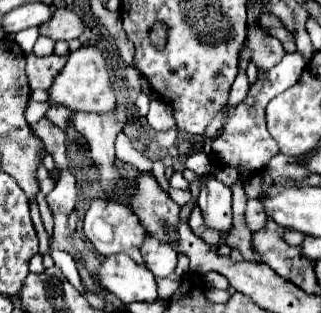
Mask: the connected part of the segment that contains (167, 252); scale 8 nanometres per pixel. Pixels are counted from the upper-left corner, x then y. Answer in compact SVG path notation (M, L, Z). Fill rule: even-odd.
M148 237L142 245L142 257L146 261L146 267L156 275L156 277L168 277L174 273L178 265L178 253L170 249L164 241L158 241L154 237Z

